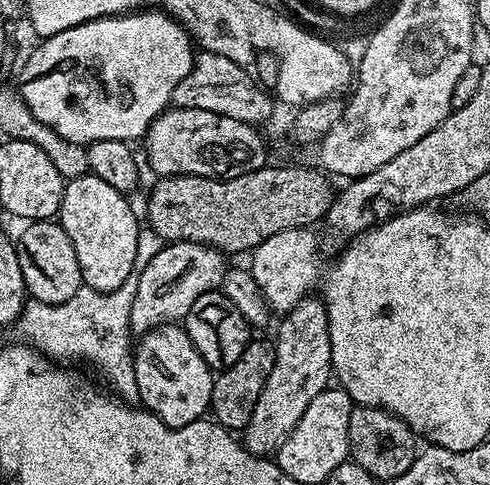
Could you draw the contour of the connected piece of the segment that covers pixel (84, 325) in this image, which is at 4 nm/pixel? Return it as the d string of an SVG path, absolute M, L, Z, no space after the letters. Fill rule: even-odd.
M142 227L136 243L135 266L118 290L101 292L82 285L74 297L66 302L49 304L28 297L18 320L18 329L27 330L30 343L37 350L53 360L64 360L73 356L83 356L107 374L113 384L114 393L127 404L140 403L138 383L135 382L132 344L133 331L130 326L132 303L139 290L139 274L151 262L165 241L153 228Z

